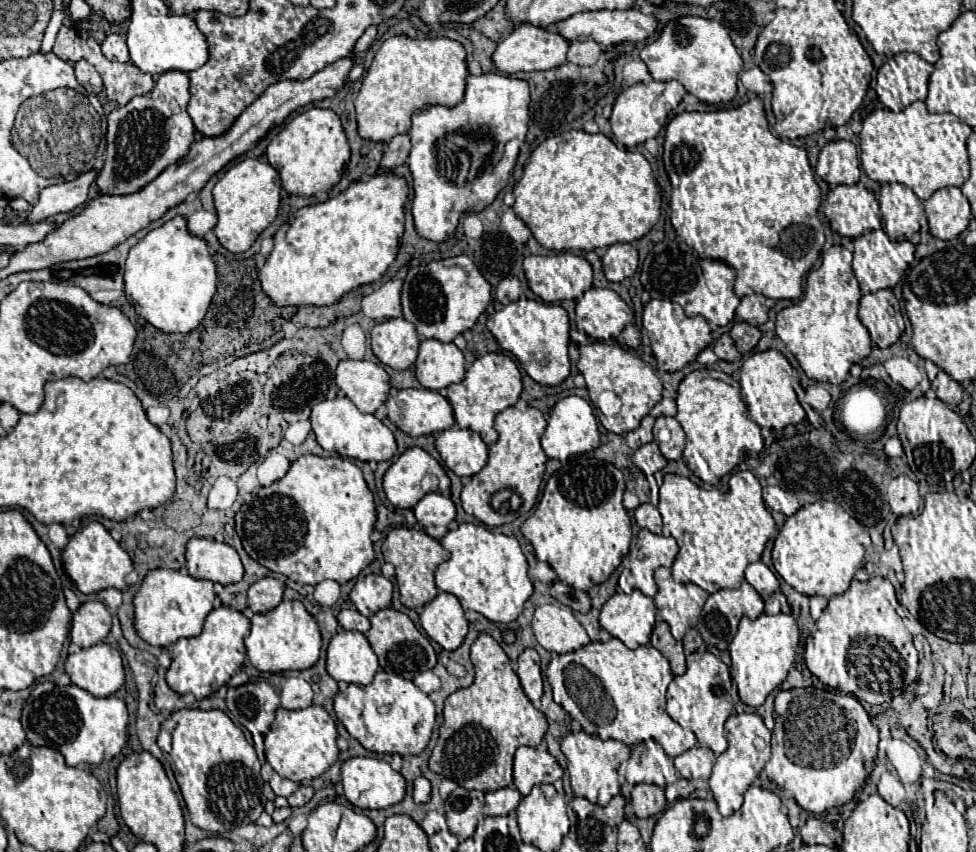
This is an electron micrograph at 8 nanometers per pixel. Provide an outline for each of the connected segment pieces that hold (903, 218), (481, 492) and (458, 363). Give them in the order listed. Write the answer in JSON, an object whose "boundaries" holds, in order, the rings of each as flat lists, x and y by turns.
{"boundaries":[[[886,183,880,189,880,217,892,241,910,239,925,219,923,202,902,183]],[[508,407,496,415,494,429,498,431,498,441,488,447,488,463,480,473,470,477,470,481,462,489,460,499,468,515,474,515,484,525,500,527,528,513,538,499,544,463,548,459,540,447,540,437,546,429,546,419,534,407,528,407,526,411]],[[422,339,416,359,416,379,426,389,442,389,464,379,464,355,454,343]]]}

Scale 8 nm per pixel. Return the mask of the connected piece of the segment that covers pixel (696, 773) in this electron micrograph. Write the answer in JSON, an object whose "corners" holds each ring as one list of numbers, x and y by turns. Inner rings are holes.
{"corners":[[692,747,686,753,674,757,674,765,684,779,708,779,714,765,714,755,706,747]]}

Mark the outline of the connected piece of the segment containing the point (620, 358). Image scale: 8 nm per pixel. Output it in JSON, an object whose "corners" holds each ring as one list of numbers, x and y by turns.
{"corners":[[588,343,580,347,580,359,578,359,578,371,586,379,586,389,590,393,592,401,598,401,598,395,602,391,612,391,622,399,622,409,614,417,600,415,602,425,618,435,624,435,640,425,640,421,650,413,650,409,662,399,662,381,654,373,654,369,642,361,638,355,630,353,624,347,618,345,606,345,606,343]]}

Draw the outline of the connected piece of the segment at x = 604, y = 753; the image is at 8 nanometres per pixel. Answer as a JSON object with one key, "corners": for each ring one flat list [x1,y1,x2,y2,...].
{"corners":[[580,731,580,733,570,733,562,739,562,753,566,755,566,761,568,761,568,773,570,773,574,795,586,797,588,801,604,807,610,803,612,797,620,793,618,767,624,759,630,757,628,745,614,739,602,741,596,735,586,735,584,731]]}

